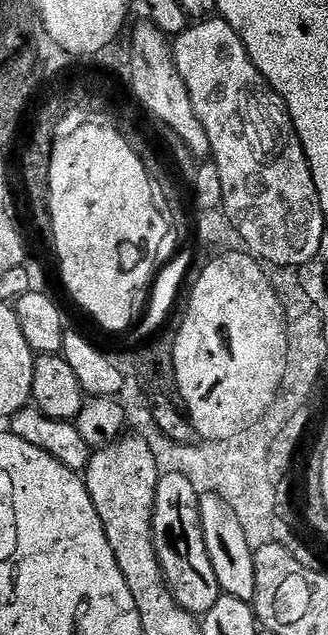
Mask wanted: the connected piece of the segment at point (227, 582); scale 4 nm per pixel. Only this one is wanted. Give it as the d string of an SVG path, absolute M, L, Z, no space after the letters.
M215 493L200 496L201 531L205 535L205 551L209 551L209 563L213 563L213 572L217 575L220 590L233 599L251 603L255 599L257 575L255 574L255 550L249 539L245 539L245 530L237 515L233 515L233 507L225 503Z

